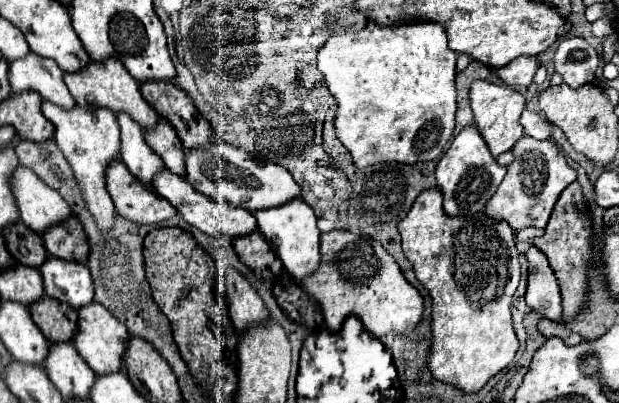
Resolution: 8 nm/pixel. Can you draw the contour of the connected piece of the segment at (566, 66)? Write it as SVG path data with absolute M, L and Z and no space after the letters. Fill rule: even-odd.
M582 38L562 40L554 56L556 72L570 88L580 88L582 84L594 82L598 62L598 52Z

